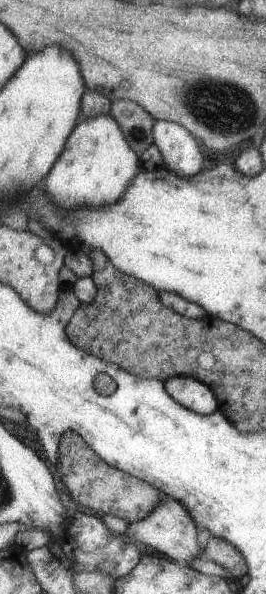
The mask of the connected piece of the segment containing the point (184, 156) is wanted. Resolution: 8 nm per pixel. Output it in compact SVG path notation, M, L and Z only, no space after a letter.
M154 121L153 144L159 149L162 165L175 174L191 176L201 170L203 156L190 131L171 121Z

